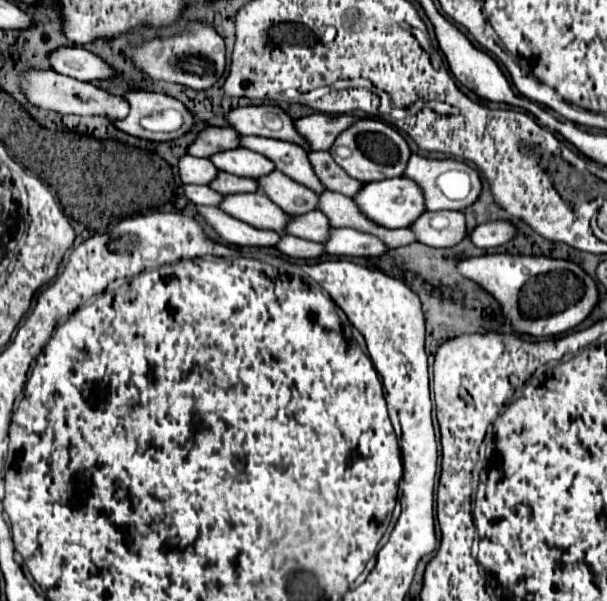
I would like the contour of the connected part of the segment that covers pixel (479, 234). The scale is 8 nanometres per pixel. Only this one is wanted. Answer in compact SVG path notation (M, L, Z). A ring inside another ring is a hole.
M493 221L493 223L483 223L471 231L471 241L475 247L489 249L489 247L499 247L515 237L515 227L507 221Z

